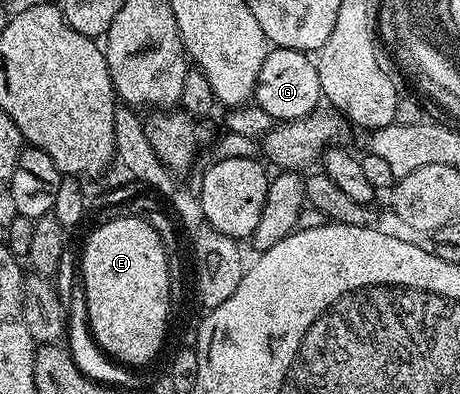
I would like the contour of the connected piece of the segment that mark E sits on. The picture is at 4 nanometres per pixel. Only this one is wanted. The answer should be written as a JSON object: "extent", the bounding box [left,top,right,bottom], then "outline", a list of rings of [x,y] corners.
{"extent":[80,217,171,365],"outline":[[[117,217],[101,222],[88,235],[84,252],[80,255],[80,278],[85,291],[88,328],[97,345],[109,357],[123,365],[148,363],[160,351],[164,334],[168,331],[171,309],[171,277],[168,269],[170,257],[154,229],[141,219]]]}

